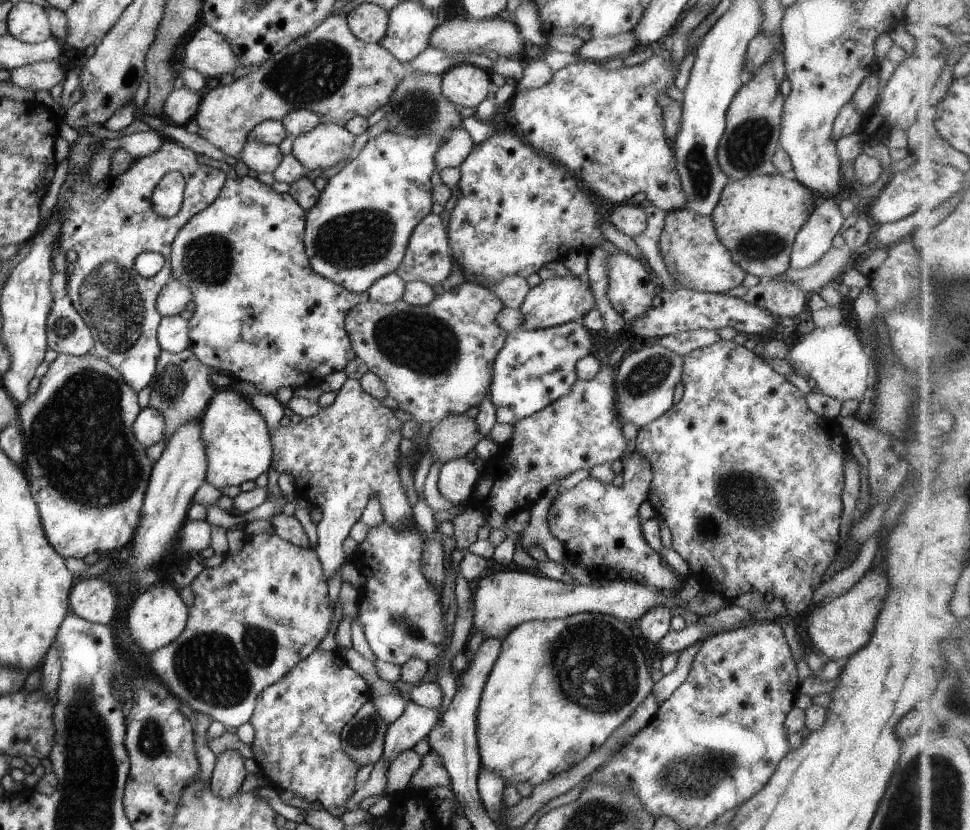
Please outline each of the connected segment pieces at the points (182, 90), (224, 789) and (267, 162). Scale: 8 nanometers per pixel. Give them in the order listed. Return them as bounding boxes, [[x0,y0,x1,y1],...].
[[160,85,200,126],[209,750,246,799],[240,141,282,172]]

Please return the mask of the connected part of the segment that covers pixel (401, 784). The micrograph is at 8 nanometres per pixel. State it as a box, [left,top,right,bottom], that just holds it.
[359,749,421,811]

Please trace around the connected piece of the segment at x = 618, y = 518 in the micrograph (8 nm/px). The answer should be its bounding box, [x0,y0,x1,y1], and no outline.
[546,450,687,592]

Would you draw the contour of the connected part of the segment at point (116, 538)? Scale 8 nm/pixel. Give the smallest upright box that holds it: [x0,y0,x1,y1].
[17,352,152,559]

